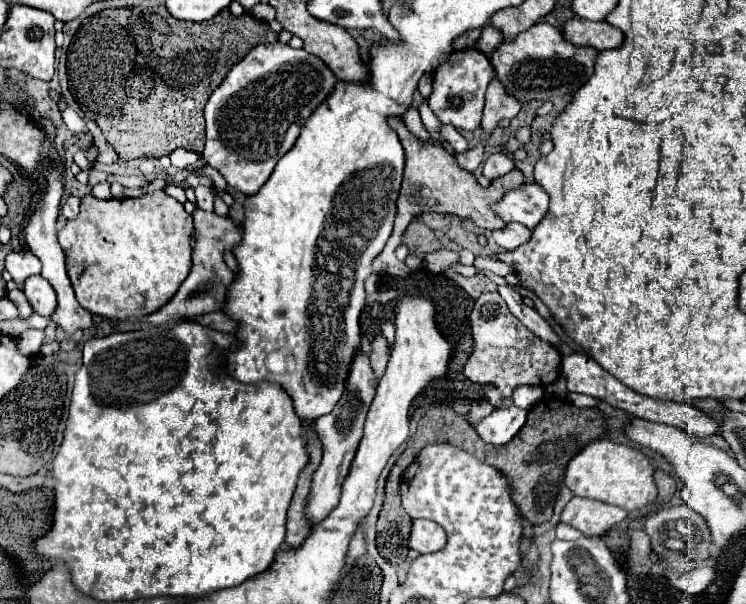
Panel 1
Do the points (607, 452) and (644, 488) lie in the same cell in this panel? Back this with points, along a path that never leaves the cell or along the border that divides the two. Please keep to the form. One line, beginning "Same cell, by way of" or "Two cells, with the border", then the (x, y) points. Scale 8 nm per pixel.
Same cell, by way of (625, 470)

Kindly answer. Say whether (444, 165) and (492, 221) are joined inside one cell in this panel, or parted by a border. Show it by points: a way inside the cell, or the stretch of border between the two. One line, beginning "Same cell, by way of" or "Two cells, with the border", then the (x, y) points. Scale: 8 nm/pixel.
Same cell, by way of (472, 193)

